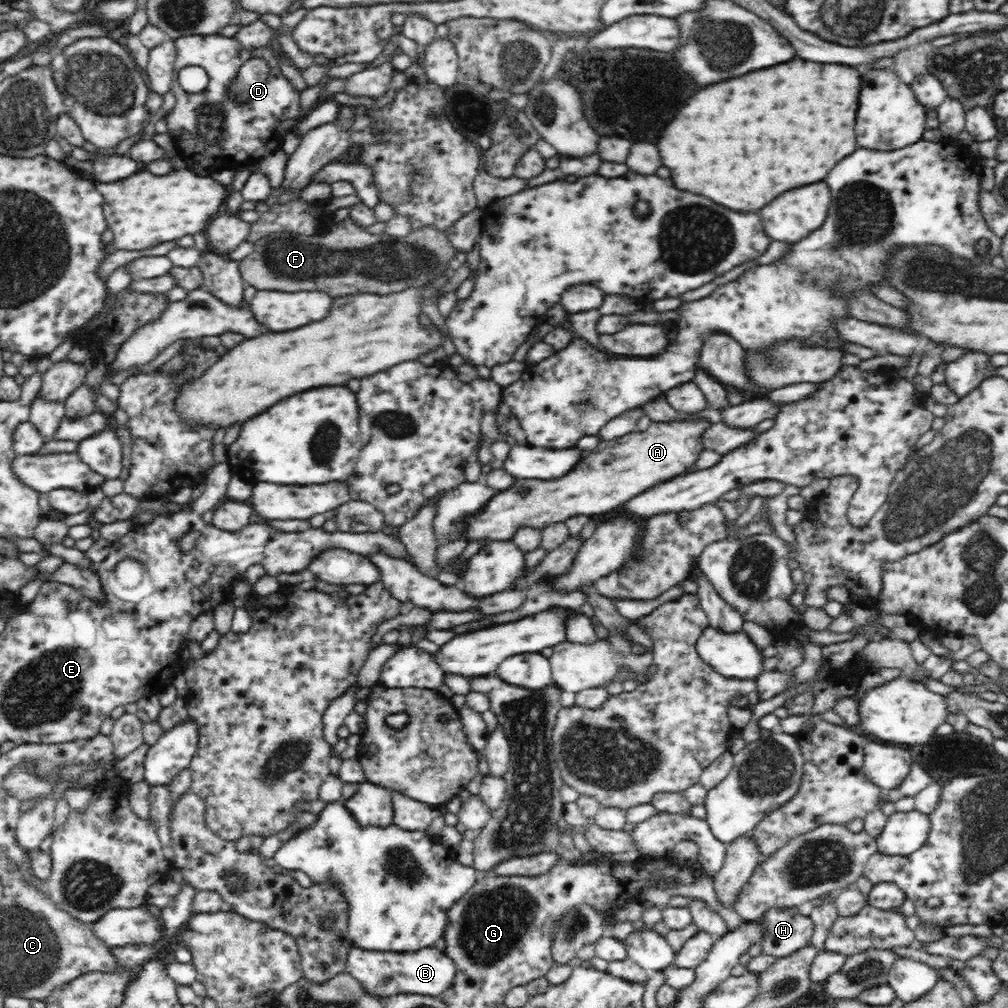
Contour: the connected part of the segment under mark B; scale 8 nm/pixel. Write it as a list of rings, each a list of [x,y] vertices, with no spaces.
[[[352,946],[348,952],[344,973],[352,975],[362,983],[362,987],[380,999],[397,992],[411,992],[441,997],[446,993],[456,976],[456,963],[443,951],[436,947],[428,947],[418,952],[392,954],[392,952],[376,952]]]

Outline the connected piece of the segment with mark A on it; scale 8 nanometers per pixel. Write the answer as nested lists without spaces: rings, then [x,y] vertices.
[[[703,418],[652,421],[645,431],[634,430],[619,438],[601,440],[594,451],[581,458],[572,470],[560,478],[516,479],[508,490],[492,495],[480,511],[462,516],[450,540],[511,541],[512,536],[522,528],[542,530],[556,522],[565,522],[572,516],[602,516],[655,484],[686,473],[704,450],[701,436],[710,425]]]

